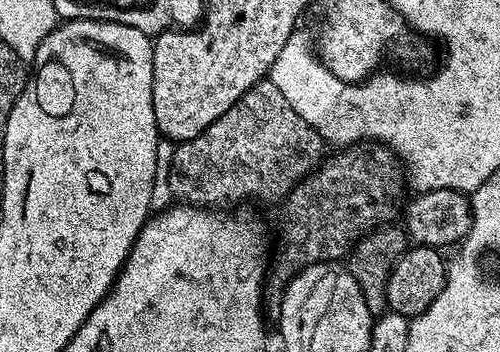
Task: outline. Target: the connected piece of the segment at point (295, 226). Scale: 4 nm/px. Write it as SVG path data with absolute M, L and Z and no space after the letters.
M367 142L342 149L334 158L326 157L313 173L297 183L297 187L284 203L285 227L281 230L281 247L277 250L277 259L274 262L272 259L271 269L265 280L263 306L268 317L280 319L281 301L289 282L296 274L317 262L344 259L364 234L370 234L378 226L396 223L406 201L405 190L407 191L407 182L397 155L379 142Z

